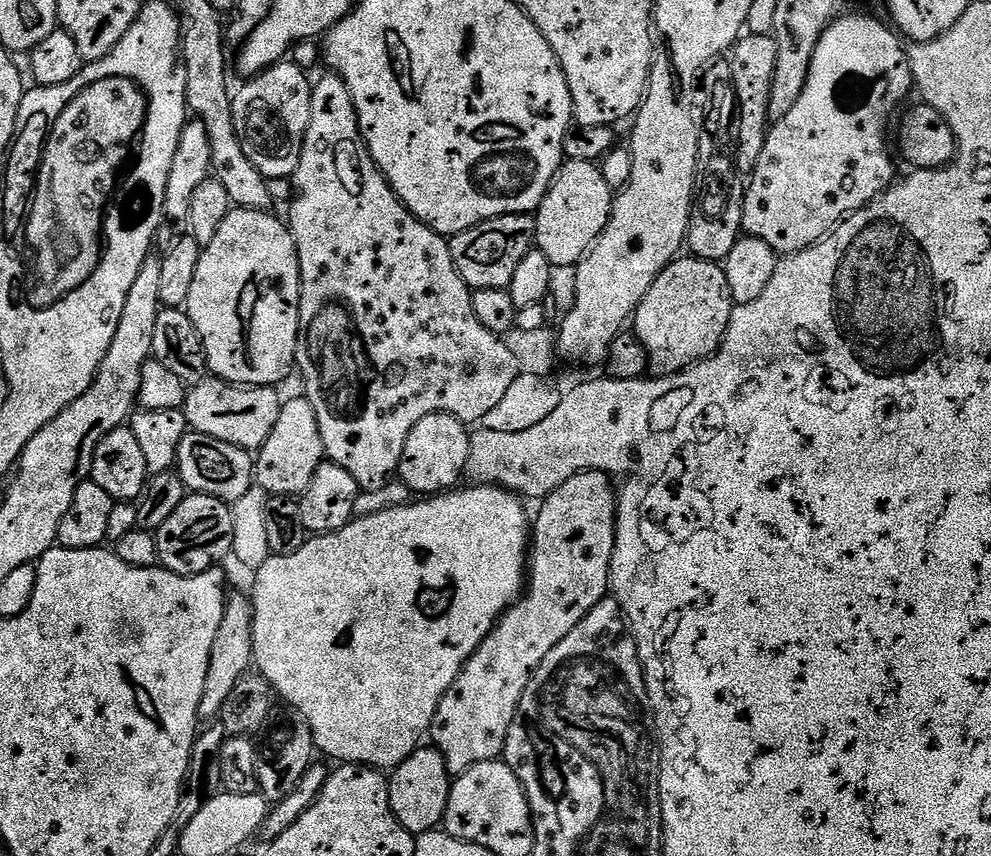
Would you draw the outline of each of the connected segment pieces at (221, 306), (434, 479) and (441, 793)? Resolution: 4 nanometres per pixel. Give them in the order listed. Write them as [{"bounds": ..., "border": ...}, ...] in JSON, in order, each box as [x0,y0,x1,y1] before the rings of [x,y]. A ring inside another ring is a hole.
[{"bounds":[186,207,300,388],"border":[[[233,207],[226,214],[226,222],[218,226],[218,234],[214,234],[214,242],[203,245],[198,270],[194,273],[194,282],[190,286],[190,298],[186,305],[186,311],[190,322],[198,330],[198,334],[204,343],[204,353],[208,359],[208,371],[213,377],[219,378],[228,384],[251,386],[254,388],[266,388],[280,386],[280,383],[294,372],[296,362],[296,347],[298,346],[298,334],[300,333],[300,263],[298,262],[298,250],[292,237],[291,227],[283,219],[271,216],[272,212],[258,209]]]},{"bounds":[398,412,471,494],"border":[[[450,412],[422,418],[406,438],[398,479],[414,494],[439,494],[455,489],[466,472],[471,441],[469,425],[454,418]]]},{"bounds":[389,746,452,836],"border":[[[434,746],[424,747],[417,747],[414,754],[393,769],[389,777],[391,810],[403,828],[415,836],[435,831],[443,823],[452,781],[441,752]]]}]

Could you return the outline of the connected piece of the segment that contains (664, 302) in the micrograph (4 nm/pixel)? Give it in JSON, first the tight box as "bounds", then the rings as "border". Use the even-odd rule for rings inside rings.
{"bounds":[634,254,733,376],"border":[[[693,254],[673,260],[666,266],[666,270],[662,270],[662,274],[658,274],[654,286],[646,290],[646,298],[642,298],[642,302],[636,307],[634,334],[646,350],[649,369],[656,376],[672,376],[715,354],[730,326],[733,307],[729,283],[726,282],[726,274],[719,263],[702,260]]]}

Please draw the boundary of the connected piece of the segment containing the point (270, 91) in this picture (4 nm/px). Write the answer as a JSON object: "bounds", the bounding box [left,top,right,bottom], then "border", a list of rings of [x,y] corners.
{"bounds":[232,62,313,182],"border":[[[281,62],[273,68],[266,68],[259,76],[251,77],[240,88],[240,93],[232,96],[232,113],[234,114],[234,130],[238,134],[238,142],[242,142],[242,150],[250,162],[269,181],[275,182],[290,178],[296,172],[298,162],[302,158],[302,146],[306,138],[306,126],[310,126],[310,98],[313,81],[308,80],[309,73],[293,62]]]}

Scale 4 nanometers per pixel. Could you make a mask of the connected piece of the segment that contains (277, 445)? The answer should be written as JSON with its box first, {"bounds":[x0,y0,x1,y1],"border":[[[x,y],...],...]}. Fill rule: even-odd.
{"bounds":[254,394,326,497],"border":[[[297,394],[293,400],[285,399],[280,406],[278,422],[270,430],[270,438],[258,450],[254,460],[254,484],[268,496],[299,497],[310,486],[314,470],[325,463],[326,457],[322,446],[322,434],[318,430],[318,414],[307,396]]]}

